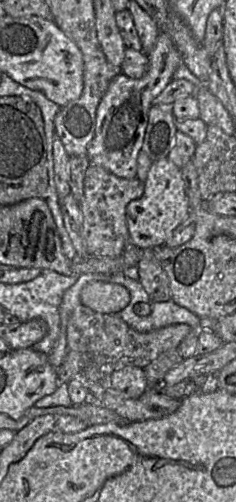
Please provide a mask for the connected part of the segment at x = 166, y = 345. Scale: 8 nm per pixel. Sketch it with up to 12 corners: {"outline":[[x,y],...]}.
{"outline":[[81,304],[67,325],[59,384],[95,398],[114,371],[145,368],[193,329],[150,332]]}

